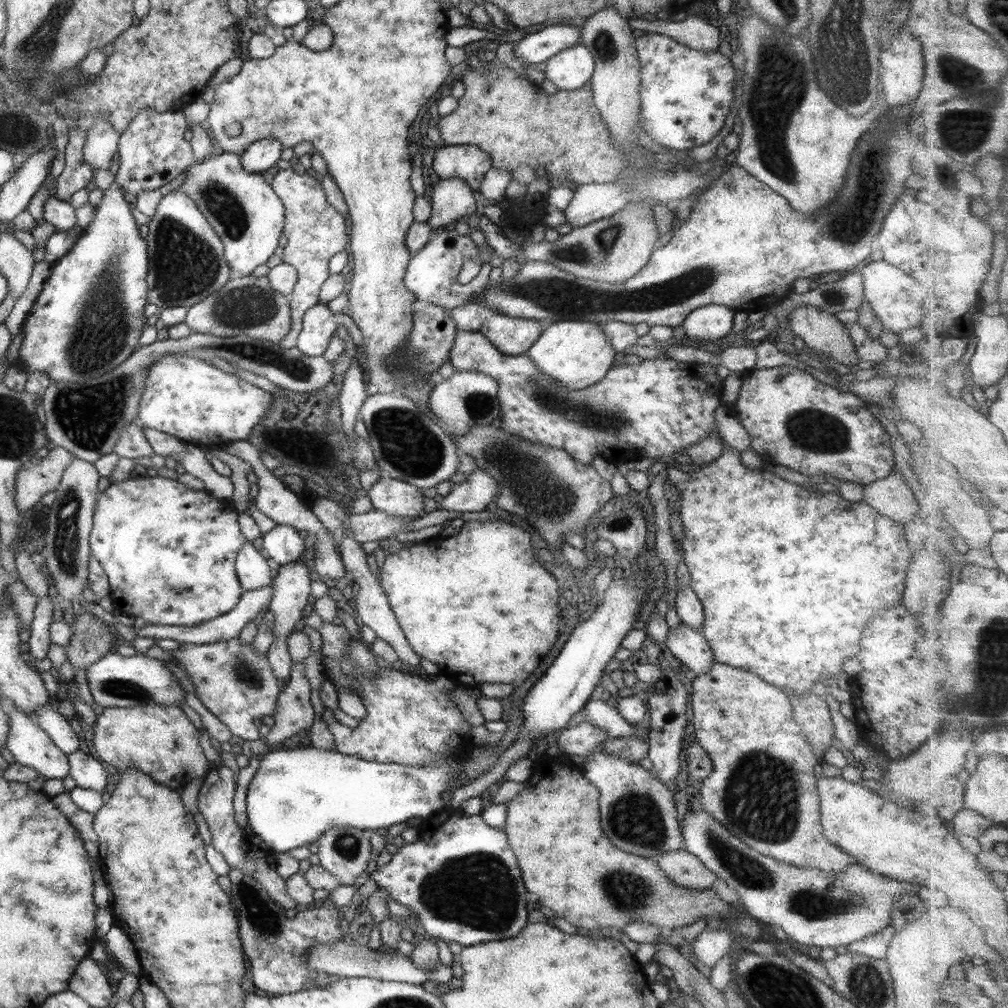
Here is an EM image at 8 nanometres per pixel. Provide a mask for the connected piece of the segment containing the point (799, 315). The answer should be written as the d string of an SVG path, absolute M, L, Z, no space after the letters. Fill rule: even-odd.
M799 306L788 314L788 318L788 328L803 340L807 349L817 350L843 366L858 365L859 358L846 325L834 314L827 314L815 306Z

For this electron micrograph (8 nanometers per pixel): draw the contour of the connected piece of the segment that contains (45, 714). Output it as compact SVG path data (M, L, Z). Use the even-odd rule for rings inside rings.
M49 704L35 708L37 717L37 726L47 734L51 742L63 754L71 755L79 748L79 740L75 732L69 727L69 723L64 720L64 717L57 713Z

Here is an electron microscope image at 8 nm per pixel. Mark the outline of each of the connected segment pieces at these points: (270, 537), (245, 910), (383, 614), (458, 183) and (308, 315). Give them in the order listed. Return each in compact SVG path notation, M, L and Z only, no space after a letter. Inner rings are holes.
M276 525L269 533L261 536L261 546L270 559L279 566L296 562L303 550L303 542L292 527Z
M229 869L227 878L230 880L228 897L232 908L235 908L237 930L243 954L250 964L251 980L255 988L267 995L292 994L302 990L303 982L312 980L317 988L326 988L332 982L327 974L309 971L307 968L307 951L313 945L335 943L342 940L337 908L329 900L318 908L297 911L293 919L284 915L284 908L279 906L265 892L265 889L250 876L241 871Z
M340 534L340 542L337 543L340 551L340 558L344 565L344 570L349 572L353 577L353 582L358 586L357 596L355 602L351 602L354 612L356 612L357 622L367 626L375 635L377 639L387 642L389 647L395 651L398 656L398 661L405 662L407 666L415 666L420 668L419 658L409 647L407 640L404 638L401 628L395 618L394 612L391 610L385 593L381 588L378 581L376 572L372 567L370 561L367 560L366 553L362 550L361 546L356 542L350 534Z
M457 177L439 179L432 189L431 214L426 221L429 227L447 228L449 223L476 212L473 191L465 181Z
M316 303L303 313L302 327L296 338L297 349L308 357L321 356L339 324L345 327L353 345L359 349L363 339L352 318L345 311L333 313L322 303Z

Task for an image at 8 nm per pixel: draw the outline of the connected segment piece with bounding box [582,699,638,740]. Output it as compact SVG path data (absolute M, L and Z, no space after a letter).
M589 699L582 709L585 712L585 722L601 728L607 740L628 737L638 730L636 726L625 722L617 709L609 707L605 701Z

